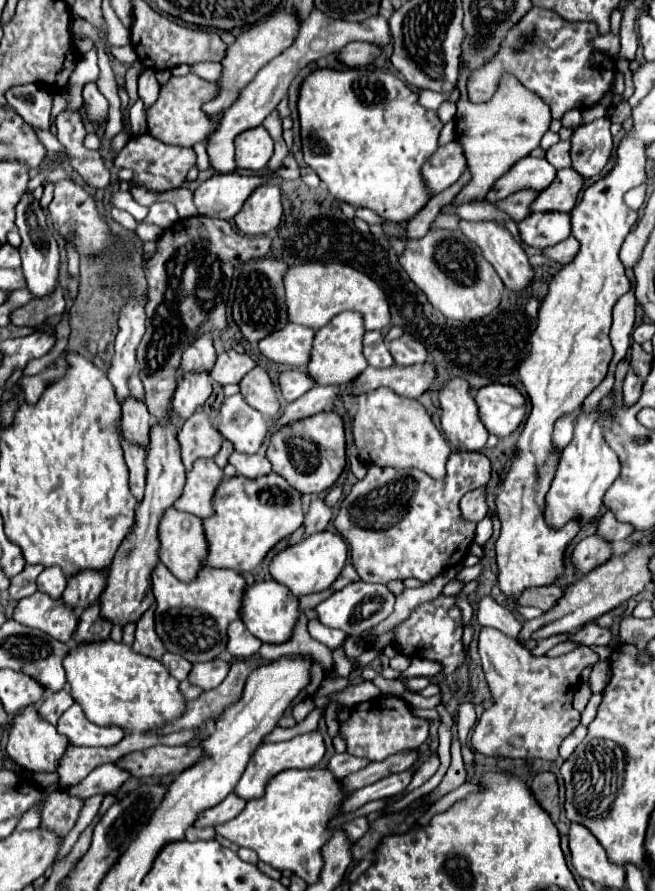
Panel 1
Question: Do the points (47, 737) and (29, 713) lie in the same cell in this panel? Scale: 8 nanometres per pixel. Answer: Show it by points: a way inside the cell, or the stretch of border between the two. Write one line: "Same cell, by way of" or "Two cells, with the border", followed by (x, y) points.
Same cell, by way of (34, 725)

